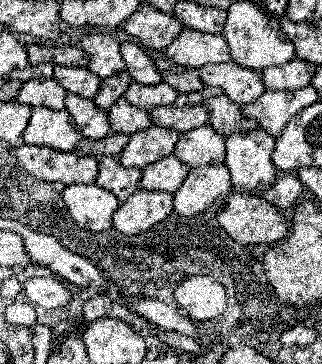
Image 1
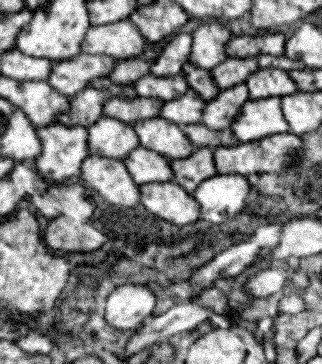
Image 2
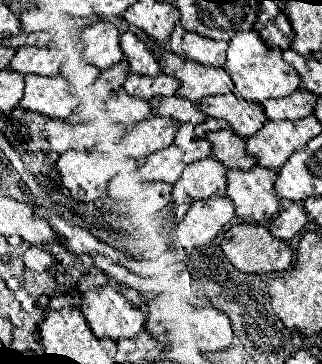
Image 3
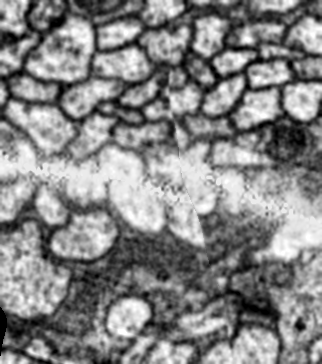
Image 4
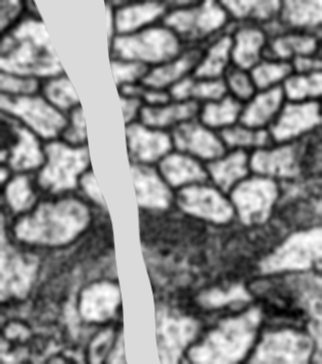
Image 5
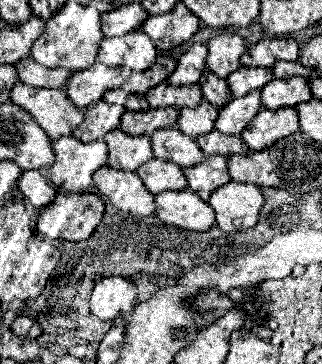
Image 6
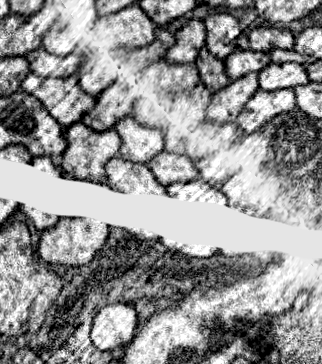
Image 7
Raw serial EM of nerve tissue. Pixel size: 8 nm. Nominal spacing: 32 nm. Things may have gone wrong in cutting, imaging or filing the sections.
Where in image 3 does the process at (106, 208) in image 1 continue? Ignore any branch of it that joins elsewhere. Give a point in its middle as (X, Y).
(85, 176)

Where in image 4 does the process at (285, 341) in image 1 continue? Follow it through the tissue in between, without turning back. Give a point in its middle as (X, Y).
(40, 349)

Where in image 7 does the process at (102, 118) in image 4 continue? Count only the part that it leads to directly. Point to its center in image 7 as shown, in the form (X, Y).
(114, 104)

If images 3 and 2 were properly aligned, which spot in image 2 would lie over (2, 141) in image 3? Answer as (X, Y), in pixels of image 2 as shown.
(303, 163)

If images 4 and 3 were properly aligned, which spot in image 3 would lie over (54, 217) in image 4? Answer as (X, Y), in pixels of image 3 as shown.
(286, 230)

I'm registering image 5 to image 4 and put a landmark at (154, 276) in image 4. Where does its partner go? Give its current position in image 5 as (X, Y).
(156, 253)

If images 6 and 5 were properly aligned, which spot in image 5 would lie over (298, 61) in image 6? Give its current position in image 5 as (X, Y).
(317, 55)

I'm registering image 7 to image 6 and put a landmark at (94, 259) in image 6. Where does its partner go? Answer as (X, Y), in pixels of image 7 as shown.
(97, 286)

